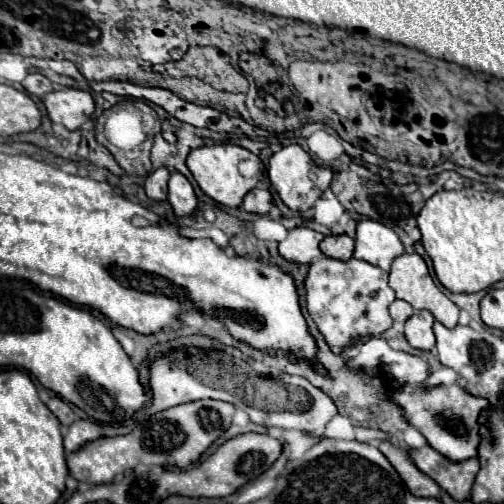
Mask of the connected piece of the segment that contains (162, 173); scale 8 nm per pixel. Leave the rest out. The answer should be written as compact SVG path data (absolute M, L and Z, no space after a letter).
M157 168L153 170L147 180L145 180L145 192L151 200L155 202L163 202L167 198L167 182L169 182L169 172L165 168Z

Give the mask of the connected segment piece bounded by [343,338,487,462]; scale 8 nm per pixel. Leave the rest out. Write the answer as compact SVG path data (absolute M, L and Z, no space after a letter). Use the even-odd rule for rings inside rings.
M383 338L361 340L359 344L343 352L343 356L351 358L351 368L363 370L367 374L381 372L387 378L387 386L393 392L397 392L395 402L405 410L407 422L413 424L437 452L441 452L443 456L455 462L477 456L477 446L479 446L477 416L487 406L487 400L473 398L471 394L465 392L461 384L451 384L431 390L421 388L419 384L427 378L429 364L417 356L393 350Z

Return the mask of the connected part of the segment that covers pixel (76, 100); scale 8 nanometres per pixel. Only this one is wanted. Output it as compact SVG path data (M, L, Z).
M63 88L57 92L49 92L43 104L47 108L49 120L53 124L65 126L67 130L79 130L95 110L91 94L79 88Z

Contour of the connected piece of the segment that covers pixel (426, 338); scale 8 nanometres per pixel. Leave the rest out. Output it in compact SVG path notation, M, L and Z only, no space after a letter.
M427 310L415 312L407 322L405 322L405 338L413 348L419 350L433 350L435 346L435 336L433 336L433 322L435 318Z

